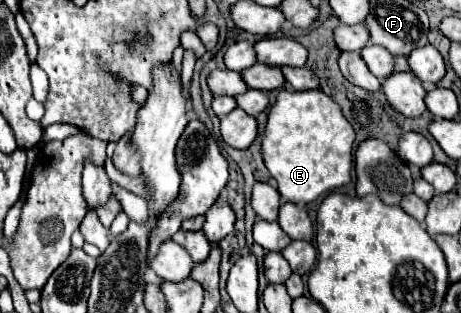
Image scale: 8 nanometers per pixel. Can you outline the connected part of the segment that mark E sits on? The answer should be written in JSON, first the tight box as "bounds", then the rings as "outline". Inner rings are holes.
{"bounds":[261,89,355,205],"outline":[[[281,89],[267,113],[261,155],[271,177],[277,181],[279,195],[295,205],[307,205],[321,193],[351,181],[353,141],[355,131],[351,123],[343,119],[337,103],[321,89],[309,89],[305,93]]]}

